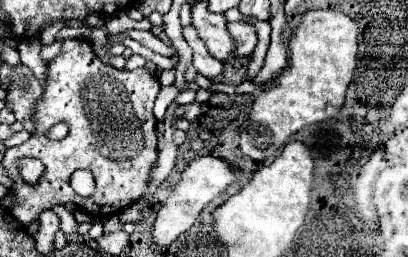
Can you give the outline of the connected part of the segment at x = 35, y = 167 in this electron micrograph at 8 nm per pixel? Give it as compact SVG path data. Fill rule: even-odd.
M21 158L17 162L19 166L19 172L21 172L21 178L27 182L27 184L37 184L37 180L41 178L45 167L40 160L35 158Z

